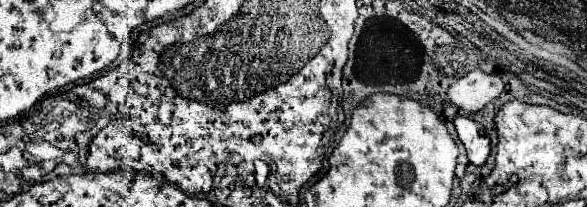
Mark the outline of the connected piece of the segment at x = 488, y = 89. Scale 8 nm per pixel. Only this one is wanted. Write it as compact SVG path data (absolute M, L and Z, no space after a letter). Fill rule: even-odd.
M474 69L448 89L448 97L454 105L462 107L464 111L476 113L486 107L492 99L496 99L502 91L504 81L500 79L500 75Z

